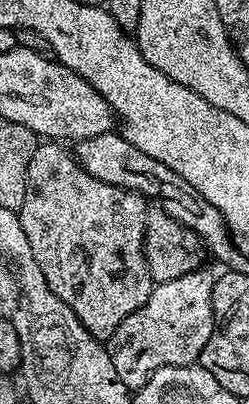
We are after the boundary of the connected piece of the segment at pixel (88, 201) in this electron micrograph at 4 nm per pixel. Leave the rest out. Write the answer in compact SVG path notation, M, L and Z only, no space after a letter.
M59 142L36 143L33 158L29 158L29 174L25 178L25 202L19 207L17 215L21 222L21 230L25 230L25 238L29 238L29 250L33 250L33 258L37 258L37 266L41 268L41 274L45 276L49 290L53 294L57 294L57 298L61 298L61 302L65 302L65 306L69 306L69 310L73 310L73 314L77 314L81 326L85 326L85 330L89 330L89 334L93 334L95 340L107 342L117 330L117 326L121 326L121 322L125 322L125 318L129 318L129 314L141 310L141 306L145 306L145 302L149 302L153 281L147 269L147 260L143 256L149 204L137 192L109 186L107 182L97 182L97 178L93 178L93 174L85 171L74 155L68 149L66 152L63 148L66 147Z

